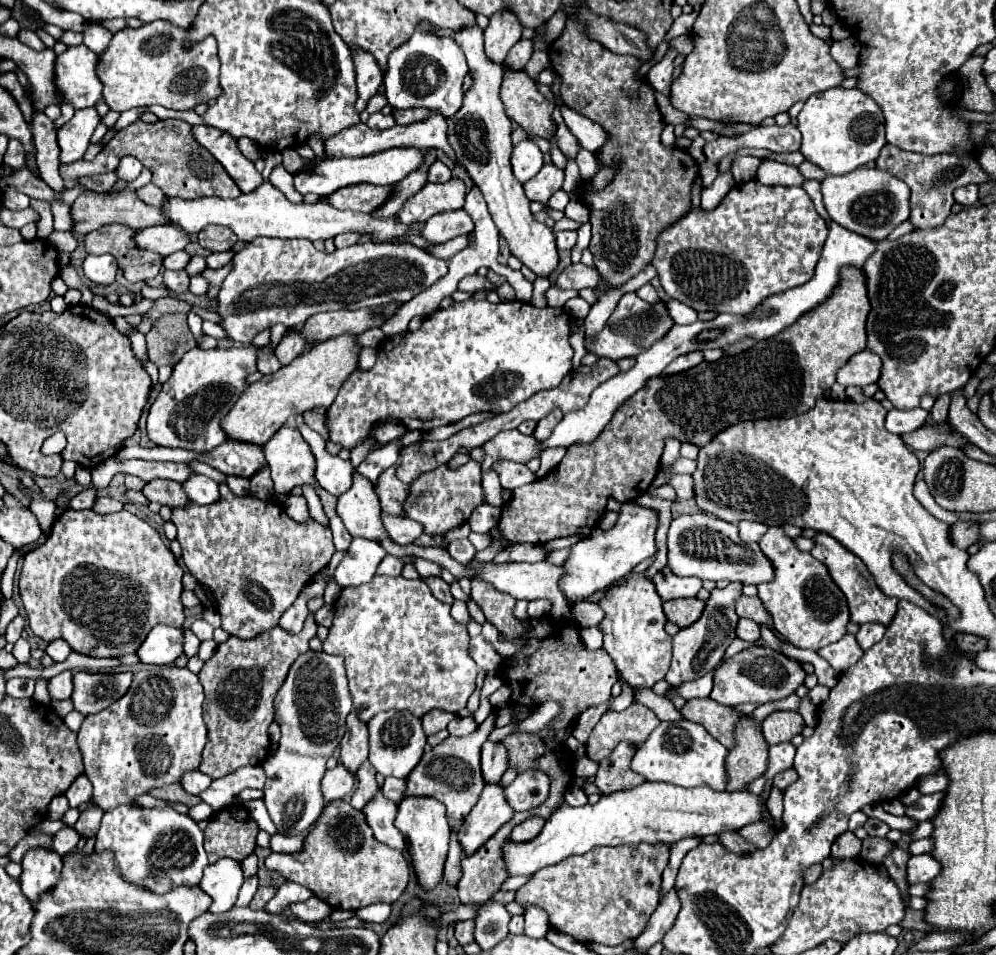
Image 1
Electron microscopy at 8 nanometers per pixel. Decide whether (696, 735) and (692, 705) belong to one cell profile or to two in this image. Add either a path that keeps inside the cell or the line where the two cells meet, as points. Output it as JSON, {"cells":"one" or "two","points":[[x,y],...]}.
{"cells":"two","points":[[682,719],[700,724],[713,738],[716,738],[728,749]]}

